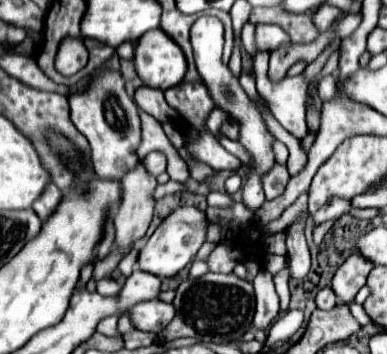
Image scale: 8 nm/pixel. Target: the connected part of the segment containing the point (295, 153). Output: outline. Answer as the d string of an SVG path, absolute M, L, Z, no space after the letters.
M264 112L264 122L266 122L268 130L276 136L276 140L284 142L284 144L288 146L288 150L290 150L290 158L288 158L288 164L286 164L290 176L300 174L300 170L306 166L306 160L308 160L308 152L302 148L302 142L300 142L296 136L292 136L288 130L284 130L284 128L272 118L270 112Z

